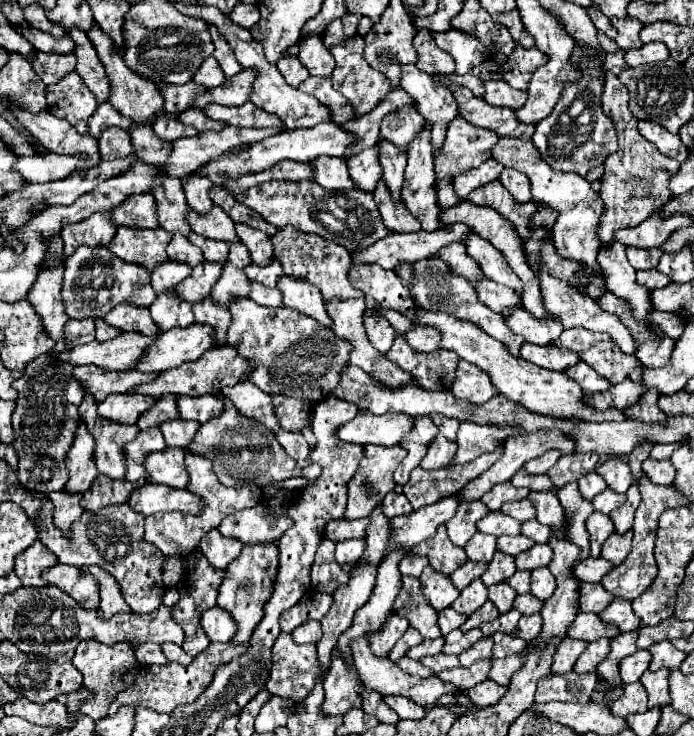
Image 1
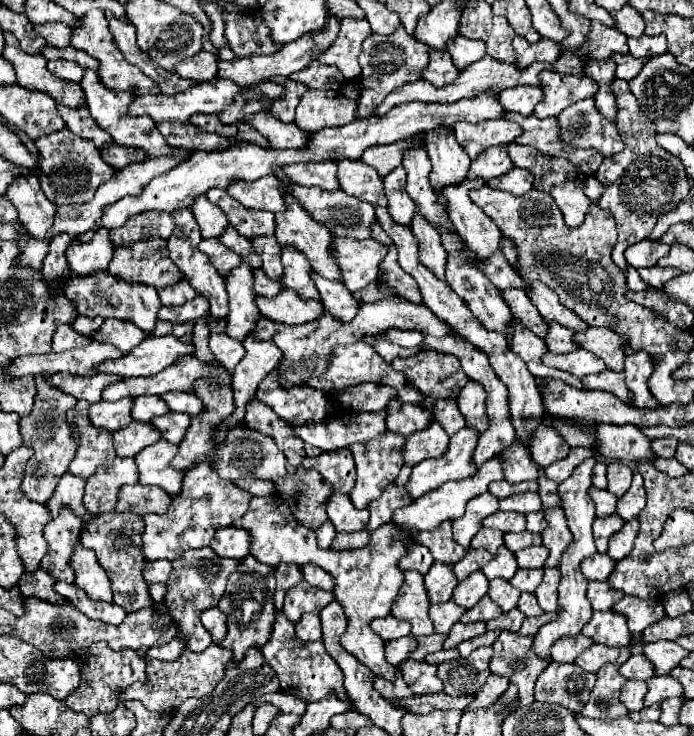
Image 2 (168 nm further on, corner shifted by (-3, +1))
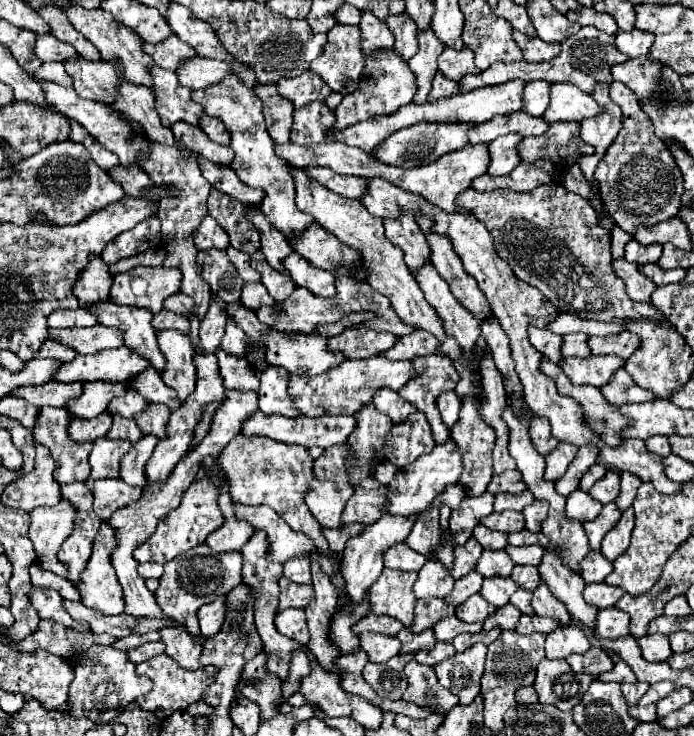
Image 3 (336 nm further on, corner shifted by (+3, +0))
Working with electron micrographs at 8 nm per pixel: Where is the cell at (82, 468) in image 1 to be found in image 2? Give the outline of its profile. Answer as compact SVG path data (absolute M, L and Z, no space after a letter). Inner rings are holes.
M64 474L62 480L58 482L58 488L56 488L54 496L46 502L46 508L48 508L50 516L56 518L62 508L68 508L78 518L84 518L84 514L86 514L86 508L82 504L82 488L84 488L84 484L86 484L86 480L76 478L72 474Z

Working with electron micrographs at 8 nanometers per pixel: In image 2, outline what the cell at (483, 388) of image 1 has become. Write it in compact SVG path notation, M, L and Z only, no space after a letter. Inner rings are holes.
M468 382L466 388L458 394L458 406L462 416L466 418L466 426L474 428L476 432L486 432L488 430L488 418L486 418L486 406L484 406L484 396L482 386L478 382Z

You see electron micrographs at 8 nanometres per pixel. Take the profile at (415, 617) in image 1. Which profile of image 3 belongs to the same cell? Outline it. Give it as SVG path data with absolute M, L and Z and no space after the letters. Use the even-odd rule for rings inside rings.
M384 569L378 581L370 587L370 603L372 613L388 615L404 623L404 627L414 625L414 607L416 597L412 585L416 581L416 573L404 573L394 569Z

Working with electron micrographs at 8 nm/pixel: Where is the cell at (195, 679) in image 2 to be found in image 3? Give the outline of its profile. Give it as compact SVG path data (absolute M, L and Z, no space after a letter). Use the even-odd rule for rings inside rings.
M166 653L162 655L156 655L152 657L150 661L144 661L136 667L136 673L140 675L146 675L152 679L154 687L148 695L144 697L138 697L138 705L144 709L144 711L150 711L150 713L156 713L156 717L160 719L166 719L170 717L174 711L178 709L186 709L188 705L196 703L196 701L202 701L202 695L204 695L204 689L208 689L216 677L216 669L212 669L212 665L206 665L206 667L200 667L200 669L180 669L180 665L176 665L176 661L172 661Z

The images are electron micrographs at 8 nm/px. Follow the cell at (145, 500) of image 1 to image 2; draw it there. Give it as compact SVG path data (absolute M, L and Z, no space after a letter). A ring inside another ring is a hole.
M132 484L132 486L122 486L118 492L118 502L116 502L116 512L134 512L134 514L162 514L170 506L170 496L162 492L162 488L154 486L142 486L142 484Z

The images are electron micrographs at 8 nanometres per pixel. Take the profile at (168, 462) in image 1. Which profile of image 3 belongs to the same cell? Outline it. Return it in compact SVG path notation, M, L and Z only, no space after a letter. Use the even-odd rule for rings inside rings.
M144 435L144 439L138 441L126 453L124 461L120 463L120 477L128 485L136 485L136 487L146 487L148 485L148 477L144 473L144 467L148 463L148 459L152 457L152 449L156 447L156 441L160 441L160 439L152 437L152 435Z

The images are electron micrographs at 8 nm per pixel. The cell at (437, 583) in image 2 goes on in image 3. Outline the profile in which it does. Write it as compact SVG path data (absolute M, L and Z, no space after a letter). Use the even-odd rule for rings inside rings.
M428 559L426 565L418 571L418 579L414 583L414 595L418 599L424 597L440 597L444 599L454 587L454 577L450 571L440 565L438 559Z

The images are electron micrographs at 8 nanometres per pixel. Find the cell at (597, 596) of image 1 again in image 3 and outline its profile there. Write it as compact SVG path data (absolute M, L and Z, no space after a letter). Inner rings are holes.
M594 583L594 585L586 585L584 589L584 599L594 605L596 609L604 609L604 607L614 607L616 601L624 595L626 591L620 587L610 587L606 583Z

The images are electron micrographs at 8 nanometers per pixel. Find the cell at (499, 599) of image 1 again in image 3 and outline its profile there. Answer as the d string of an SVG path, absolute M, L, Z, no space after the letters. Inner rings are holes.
M506 577L506 579L484 579L484 585L480 589L480 595L492 603L494 607L504 607L510 599L510 595L518 589L518 585Z

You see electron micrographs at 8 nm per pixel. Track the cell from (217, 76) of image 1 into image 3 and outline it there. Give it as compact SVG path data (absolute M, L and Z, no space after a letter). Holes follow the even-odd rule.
M176 35L168 37L164 43L158 43L158 45L144 43L144 51L154 59L158 67L164 67L170 71L176 71L184 61L196 59L196 51L188 43L180 41Z

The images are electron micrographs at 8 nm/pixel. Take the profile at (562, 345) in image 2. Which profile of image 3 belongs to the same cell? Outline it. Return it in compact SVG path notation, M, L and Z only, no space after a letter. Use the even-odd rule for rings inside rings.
M568 333L562 337L562 355L564 357L590 357L588 349L588 335L584 333Z

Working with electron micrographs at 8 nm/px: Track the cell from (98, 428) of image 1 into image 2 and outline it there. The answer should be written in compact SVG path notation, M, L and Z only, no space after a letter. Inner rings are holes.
M78 400L78 404L66 412L66 422L78 432L78 450L74 460L68 466L68 472L80 478L90 478L100 464L110 464L116 452L112 446L112 432L102 432L102 428L90 428L90 420L86 420L90 404Z

